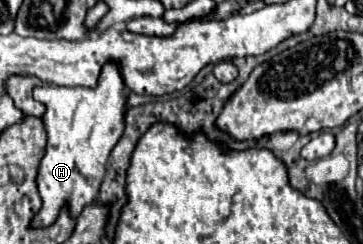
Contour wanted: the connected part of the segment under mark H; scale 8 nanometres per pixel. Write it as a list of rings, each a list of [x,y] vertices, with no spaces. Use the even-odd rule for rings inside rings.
[[[105,64],[97,88],[43,86],[33,90],[35,100],[47,106],[43,116],[47,128],[47,150],[37,174],[37,188],[43,206],[33,220],[33,226],[53,224],[63,204],[67,204],[71,216],[77,218],[87,204],[97,200],[101,180],[105,178],[107,156],[123,134],[125,98],[121,92],[123,80],[117,64]]]

